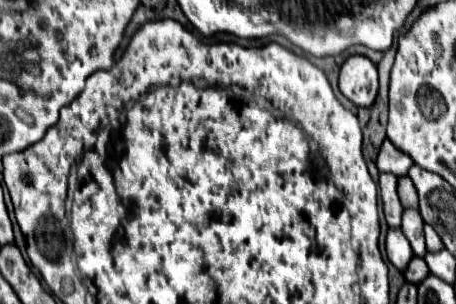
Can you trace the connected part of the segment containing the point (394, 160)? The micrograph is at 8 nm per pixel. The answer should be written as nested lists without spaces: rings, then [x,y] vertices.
[[[389,139],[383,141],[381,151],[377,155],[377,169],[383,173],[393,173],[395,177],[403,177],[407,175],[409,167],[413,165],[411,157],[403,151],[399,151]]]

